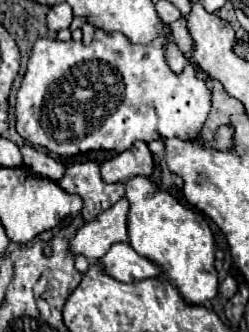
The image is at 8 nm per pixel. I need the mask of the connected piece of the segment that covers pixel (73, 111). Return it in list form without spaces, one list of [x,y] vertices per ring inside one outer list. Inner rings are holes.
[[[185,18],[167,24],[167,34],[157,36],[149,46],[131,44],[131,40],[127,40],[121,32],[105,32],[101,28],[95,30],[91,44],[75,40],[61,42],[51,38],[37,38],[27,62],[27,72],[17,92],[17,132],[33,146],[43,146],[63,158],[73,158],[89,150],[125,152],[135,140],[143,140],[147,144],[167,138],[197,140],[201,138],[205,120],[211,112],[211,90],[197,76],[197,70],[193,66],[193,52],[195,44],[191,44],[191,36],[187,36]],[[169,42],[181,48],[183,56],[187,56],[189,60],[181,74],[171,72],[167,64],[165,52]]]

